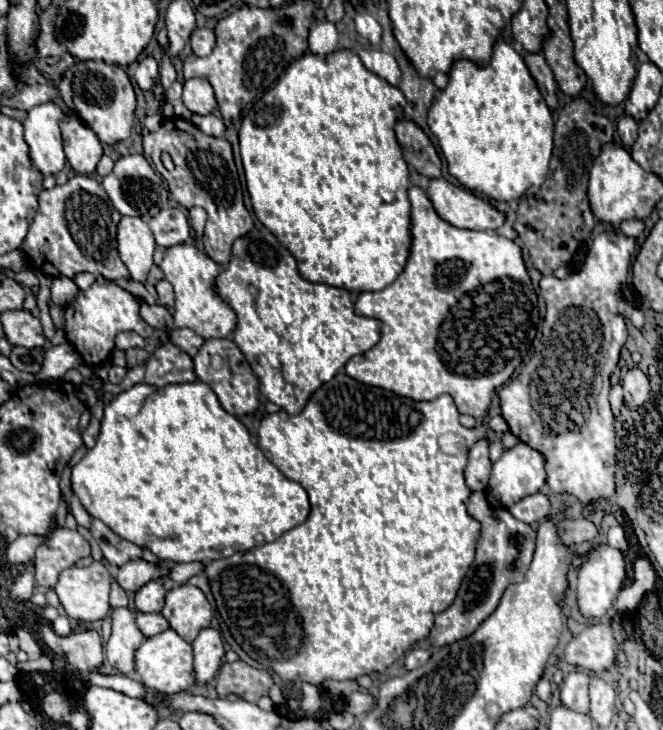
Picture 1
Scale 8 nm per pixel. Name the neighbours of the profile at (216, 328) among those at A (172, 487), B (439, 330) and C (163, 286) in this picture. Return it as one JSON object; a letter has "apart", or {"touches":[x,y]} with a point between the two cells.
{"A":"apart","B":"apart","C":{"touches":[173,291]}}

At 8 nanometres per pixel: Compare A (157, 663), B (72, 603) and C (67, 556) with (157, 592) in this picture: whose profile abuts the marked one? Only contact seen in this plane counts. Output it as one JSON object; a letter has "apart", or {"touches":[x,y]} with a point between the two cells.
{"A":"apart","B":"apart","C":"apart"}

